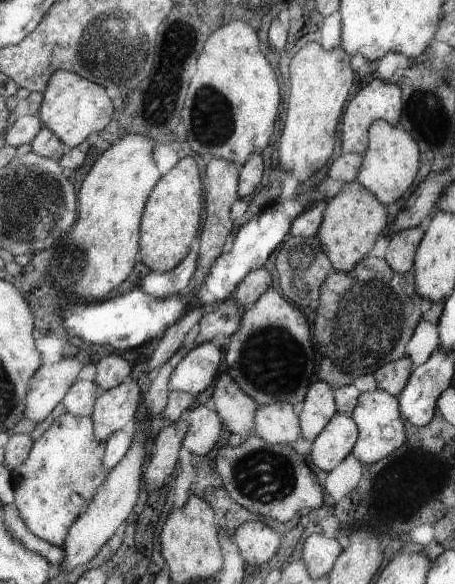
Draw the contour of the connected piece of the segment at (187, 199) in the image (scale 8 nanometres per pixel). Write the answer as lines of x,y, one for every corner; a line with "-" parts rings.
183,158
173,172
163,176
163,180
151,192
147,202
147,212
143,216
141,228
141,256
143,264
151,272
167,274
177,270
183,260
193,252
199,242
199,228
203,220
203,182
195,158

